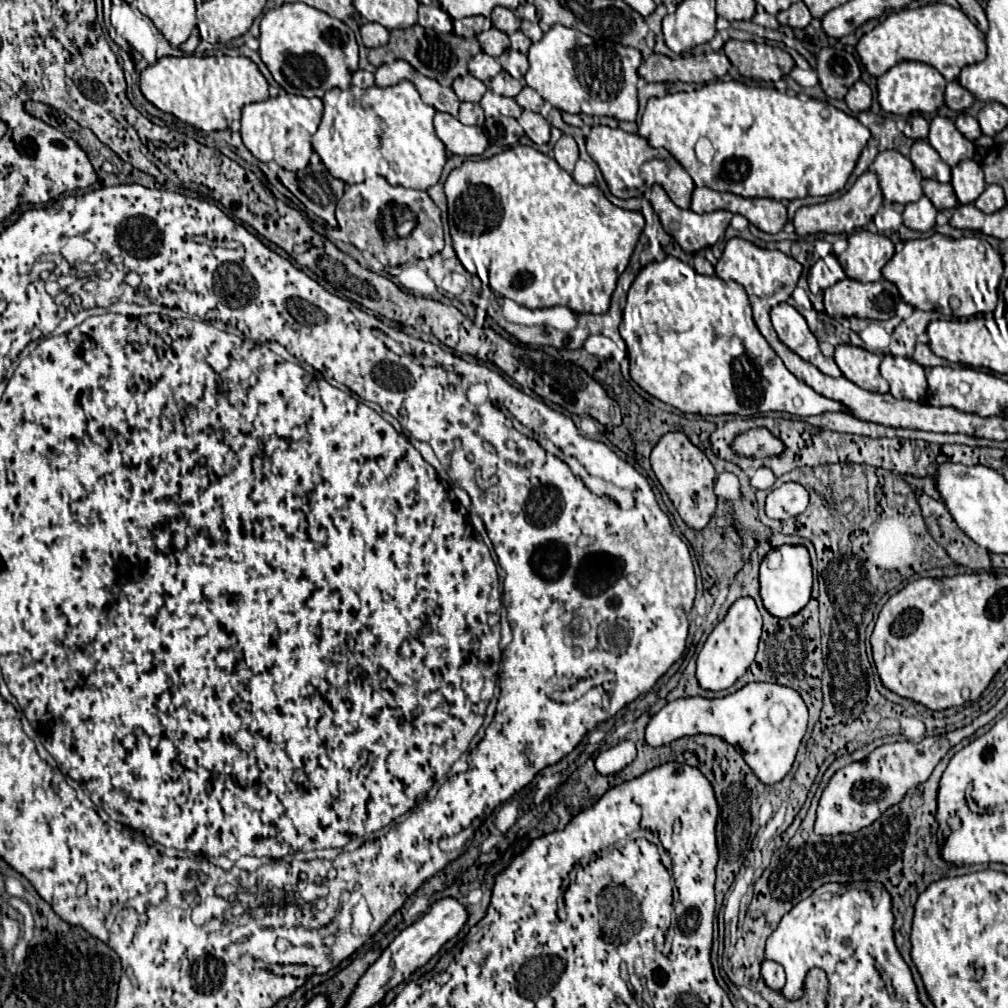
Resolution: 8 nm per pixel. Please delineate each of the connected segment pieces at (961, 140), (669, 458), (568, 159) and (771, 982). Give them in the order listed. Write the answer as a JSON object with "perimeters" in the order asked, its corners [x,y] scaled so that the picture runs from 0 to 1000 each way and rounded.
{"perimeters":[[[[928,115],[924,119],[924,129],[920,139],[932,151],[936,161],[939,161],[943,167],[949,165],[953,159],[961,159],[967,151],[965,141],[959,139],[941,117],[936,115]]],[[[664,429],[648,444],[646,462],[678,518],[689,526],[699,524],[711,504],[711,492],[707,488],[709,466],[703,454],[678,429]]],[[[559,133],[549,149],[551,149],[551,159],[555,161],[555,165],[561,167],[563,171],[568,171],[568,165],[574,157],[574,149],[572,149],[572,143],[570,143],[568,135]]],[[[759,952],[755,958],[755,968],[757,968],[759,976],[767,982],[775,982],[779,978],[779,962],[773,954]]]]}

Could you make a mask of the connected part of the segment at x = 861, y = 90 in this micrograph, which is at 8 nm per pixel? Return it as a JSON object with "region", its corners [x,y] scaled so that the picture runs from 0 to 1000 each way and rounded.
{"region":[[[856,79],[848,81],[848,83],[842,87],[840,95],[838,95],[838,101],[840,101],[840,105],[842,105],[846,111],[862,109],[862,107],[864,107],[864,99],[866,99],[864,87],[862,87]]]}

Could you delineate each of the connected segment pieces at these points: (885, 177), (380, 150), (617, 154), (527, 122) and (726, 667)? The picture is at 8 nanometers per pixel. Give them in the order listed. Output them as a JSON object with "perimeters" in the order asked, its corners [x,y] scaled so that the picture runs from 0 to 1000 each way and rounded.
{"perimeters":[[[[872,151],[866,161],[866,169],[872,175],[872,183],[880,200],[902,202],[916,194],[914,173],[894,151]]],[[[398,79],[392,85],[386,87],[354,87],[348,85],[346,89],[324,89],[320,95],[322,111],[320,119],[316,123],[316,129],[311,133],[309,143],[311,149],[316,153],[318,161],[324,165],[324,169],[340,179],[342,183],[354,183],[368,175],[380,175],[388,185],[398,183],[402,187],[412,188],[424,188],[438,177],[439,165],[441,165],[441,145],[434,137],[430,129],[430,115],[432,107],[422,103],[414,91],[414,87],[406,79]]],[[[590,125],[582,135],[582,151],[596,167],[598,177],[608,194],[612,196],[638,194],[648,183],[656,183],[664,192],[664,196],[674,206],[684,206],[689,183],[686,175],[680,171],[680,167],[660,147],[646,147],[642,139],[638,139],[632,133],[618,131],[616,127]]],[[[519,109],[517,117],[515,117],[515,123],[519,125],[521,133],[523,133],[531,143],[541,143],[541,141],[545,141],[545,129],[547,129],[547,125],[545,125],[545,121],[543,121],[537,113]]],[[[737,591],[721,605],[719,613],[707,623],[707,627],[701,631],[693,651],[691,651],[691,675],[695,683],[699,685],[719,685],[725,683],[731,673],[735,673],[745,657],[749,655],[751,639],[755,633],[755,609],[745,591]]]]}

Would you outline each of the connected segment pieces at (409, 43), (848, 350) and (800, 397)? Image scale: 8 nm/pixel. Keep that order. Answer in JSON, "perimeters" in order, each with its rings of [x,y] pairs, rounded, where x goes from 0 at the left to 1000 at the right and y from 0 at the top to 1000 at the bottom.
{"perimeters":[[[[412,24],[412,26],[402,28],[402,30],[388,30],[386,44],[378,46],[378,48],[366,50],[364,60],[370,65],[378,65],[380,62],[386,63],[386,62],[392,62],[392,60],[404,60],[420,75],[430,77],[430,79],[434,79],[439,85],[447,85],[447,81],[451,77],[464,73],[463,62],[465,62],[465,58],[471,56],[476,51],[475,42],[470,37],[459,38],[449,34],[449,32],[445,32],[445,34],[434,34],[432,40],[428,42],[424,38],[424,34],[422,34],[422,30],[416,24]]],[[[830,343],[828,359],[836,373],[856,387],[878,391],[882,389],[880,377],[872,371],[874,355],[858,345],[850,343]]],[[[662,254],[658,260],[646,260],[628,278],[622,290],[622,302],[616,317],[616,333],[622,342],[626,375],[652,397],[674,405],[676,409],[711,413],[753,413],[759,409],[783,409],[789,413],[807,413],[836,407],[828,397],[820,397],[791,377],[761,341],[749,323],[741,290],[729,278],[699,274],[688,264]]]]}

